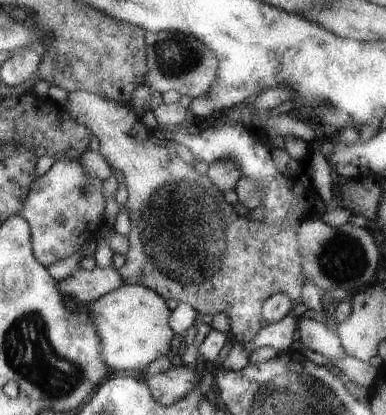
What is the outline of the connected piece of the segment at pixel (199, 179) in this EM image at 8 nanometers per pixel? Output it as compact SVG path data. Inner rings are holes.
M69 91L67 98L65 98L63 107L75 122L87 127L99 140L98 152L103 157L103 160L111 168L111 171L117 175L127 190L126 202L124 204L125 212L127 212L129 220L128 249L124 256L123 264L116 270L121 277L121 280L126 285L140 284L144 287L150 288L156 292L163 300L171 300L174 298L178 303L185 303L191 306L197 313L204 315L209 314L213 316L218 312L223 312L229 318L230 330L228 335L230 339L236 341L251 340L257 331L261 328L263 322L260 316L260 308L262 302L272 294L283 293L290 298L290 303L295 306L301 303L301 287L303 286L304 276L300 267L300 254L298 253L298 246L296 243L296 230L299 224L293 223L282 227L273 225L266 225L263 221L254 221L246 217L243 211L240 210L238 204L230 205L223 199L223 193L218 188L215 188L209 182L206 175L202 175L193 169L191 164L185 163L185 159L178 154L176 149L156 143L151 137L147 137L144 141L138 141L130 135L130 128L133 123L138 119L136 114L133 114L128 106L120 103L113 102L112 100L97 96L97 94L90 93L89 91ZM160 196L161 204L155 204L155 199Z

